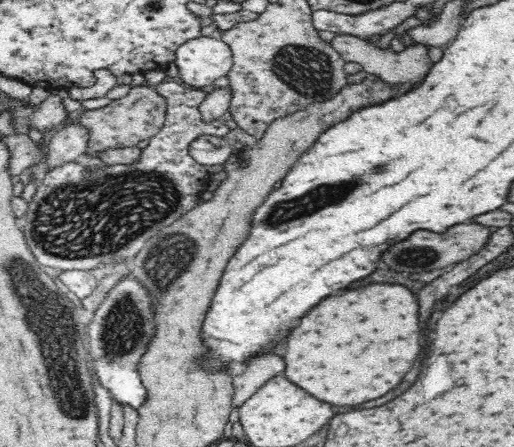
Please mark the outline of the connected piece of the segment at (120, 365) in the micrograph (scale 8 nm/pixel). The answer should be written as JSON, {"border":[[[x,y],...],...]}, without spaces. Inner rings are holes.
{"border":[[[129,274],[107,293],[96,309],[92,323],[88,325],[90,355],[94,357],[96,375],[101,385],[110,391],[112,400],[121,403],[123,407],[128,405],[138,409],[145,402],[145,387],[137,372],[137,365],[155,332],[152,309],[153,299],[150,299],[149,291]],[[126,331],[128,335],[124,335]]]}

